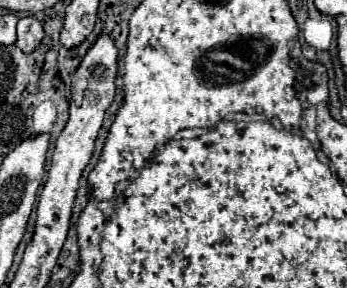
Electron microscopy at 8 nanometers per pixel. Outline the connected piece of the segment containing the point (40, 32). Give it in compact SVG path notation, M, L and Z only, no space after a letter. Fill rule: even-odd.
M26 16L26 18L20 18L18 20L18 40L16 40L16 46L30 54L44 38L44 28L42 24L34 18L34 16Z

